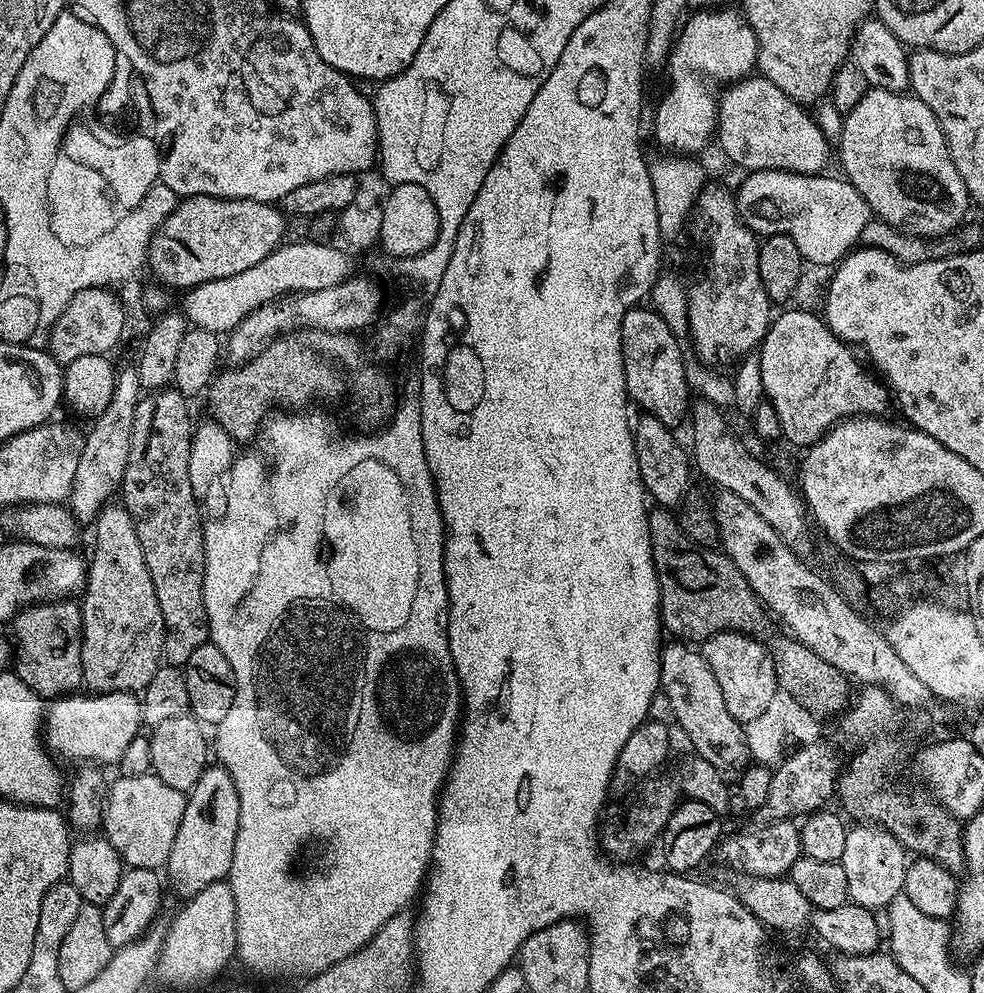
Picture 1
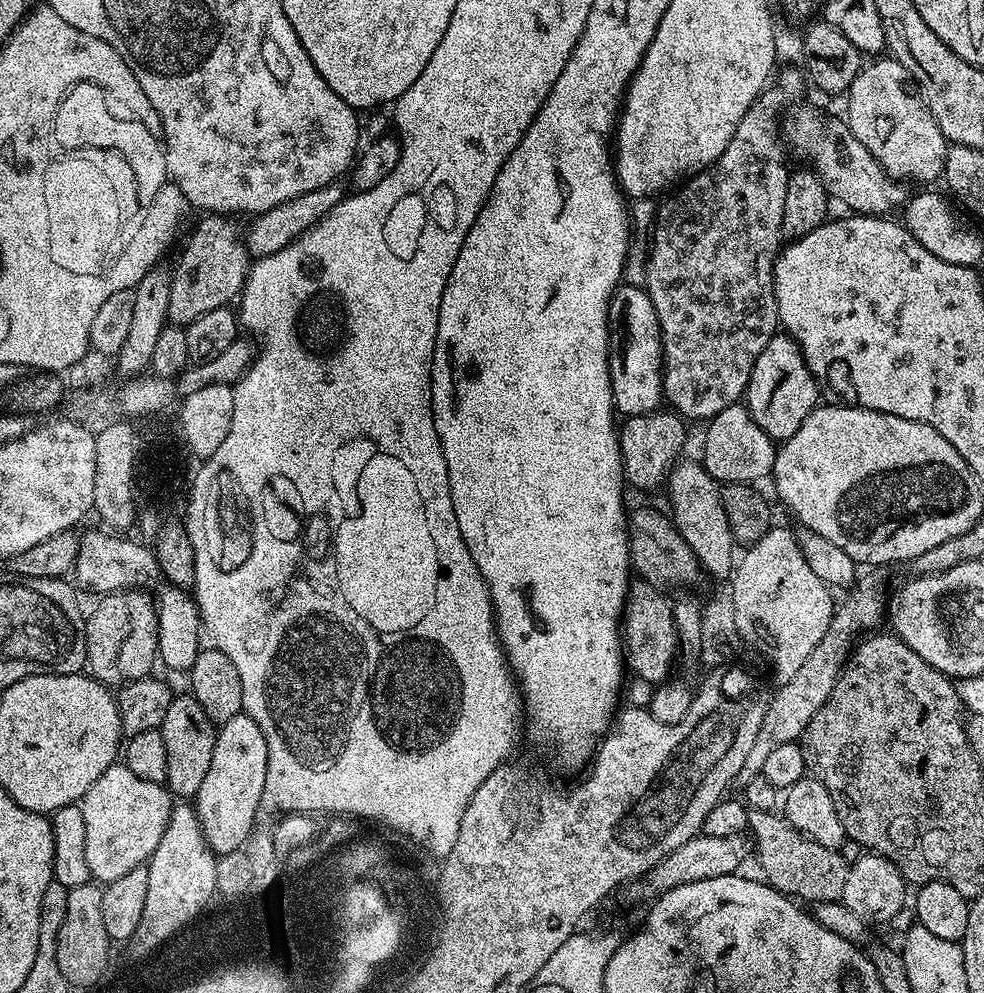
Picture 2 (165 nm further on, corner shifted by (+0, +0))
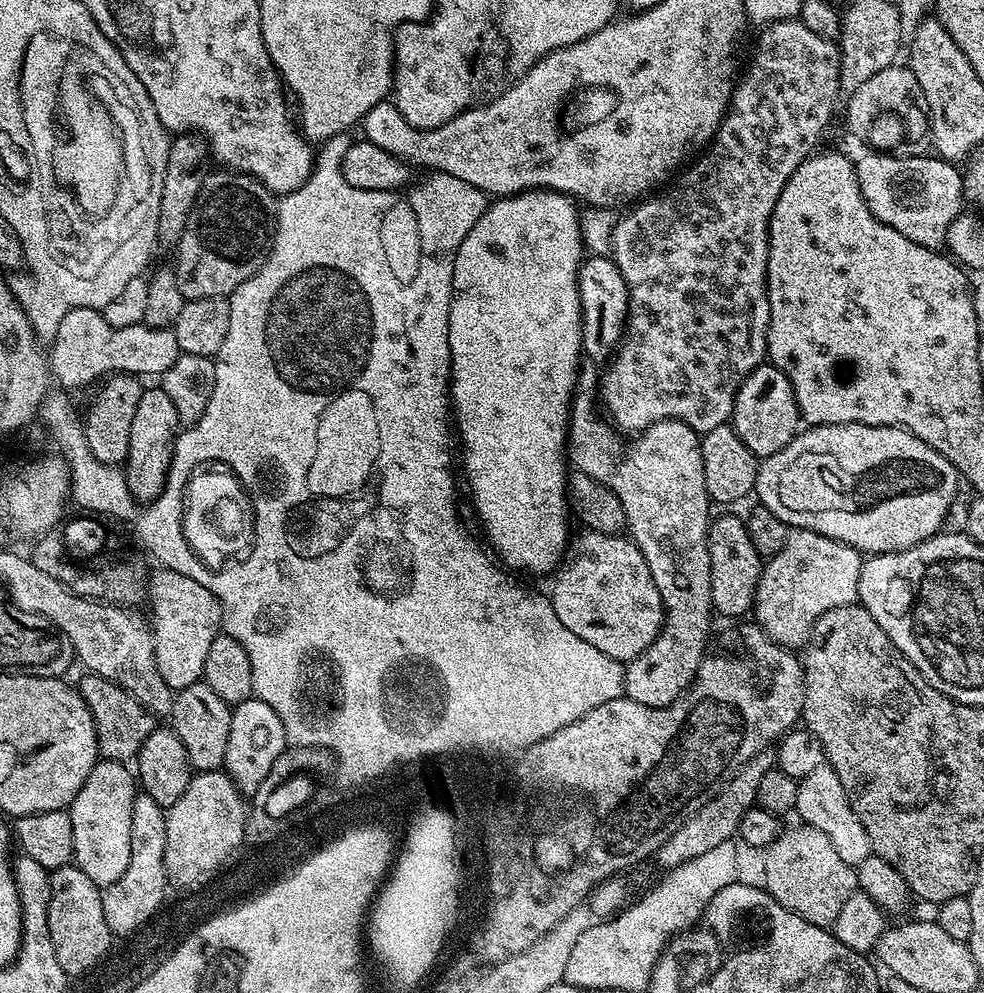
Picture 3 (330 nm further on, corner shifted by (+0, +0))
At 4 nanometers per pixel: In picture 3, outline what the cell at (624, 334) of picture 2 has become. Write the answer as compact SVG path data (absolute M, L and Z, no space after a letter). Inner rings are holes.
M589 255L580 265L578 294L582 314L582 352L597 366L603 365L615 353L628 320L628 287L611 256Z

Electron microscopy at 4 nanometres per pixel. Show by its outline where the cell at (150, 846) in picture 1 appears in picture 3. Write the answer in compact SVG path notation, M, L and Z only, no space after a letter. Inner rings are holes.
M97 759L90 778L78 790L70 805L74 826L74 863L94 883L107 886L126 874L130 862L130 818L138 795L134 772L119 760Z

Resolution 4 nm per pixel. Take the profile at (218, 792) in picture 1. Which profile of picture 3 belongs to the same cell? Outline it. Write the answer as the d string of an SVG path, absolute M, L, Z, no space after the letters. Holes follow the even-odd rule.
M255 698L247 700L232 708L230 739L226 742L223 771L228 773L245 797L251 798L258 790L259 784L265 781L270 766L288 747L286 726L282 726L282 718L278 718L273 707L266 706L266 702Z

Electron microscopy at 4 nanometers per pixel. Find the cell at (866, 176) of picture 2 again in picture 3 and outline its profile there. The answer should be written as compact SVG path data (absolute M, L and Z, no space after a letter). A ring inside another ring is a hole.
M868 150L865 156L855 157L854 167L856 169L856 177L858 178L858 186L862 190L862 198L866 202L866 206L870 206L870 210L874 214L874 218L881 220L886 226L890 226L894 230L898 230L898 234L906 234L906 238L910 238L910 242L918 242L918 246L926 246L937 250L945 247L948 231L950 226L962 214L960 207L965 207L964 199L964 178L961 169L955 163L949 162L939 155L932 156L894 156L898 154L889 154L887 151Z

